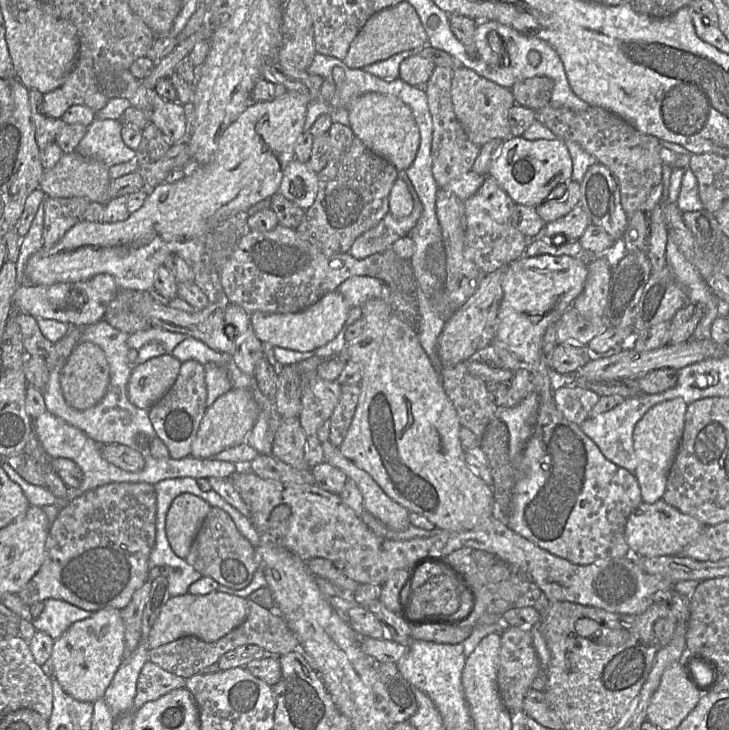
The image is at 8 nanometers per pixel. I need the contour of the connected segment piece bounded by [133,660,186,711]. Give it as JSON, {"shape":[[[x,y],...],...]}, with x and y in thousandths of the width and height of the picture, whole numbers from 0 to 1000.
{"shape":[[[206,904],[196,911],[188,932],[182,974],[232,948],[255,942],[255,930],[230,921]]]}

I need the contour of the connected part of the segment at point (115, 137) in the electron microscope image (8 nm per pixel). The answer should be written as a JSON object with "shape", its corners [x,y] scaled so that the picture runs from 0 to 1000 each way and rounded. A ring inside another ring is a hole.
{"shape":[[[130,160],[103,207],[147,227],[176,222],[185,215],[187,207],[170,196],[167,175],[163,164]]]}

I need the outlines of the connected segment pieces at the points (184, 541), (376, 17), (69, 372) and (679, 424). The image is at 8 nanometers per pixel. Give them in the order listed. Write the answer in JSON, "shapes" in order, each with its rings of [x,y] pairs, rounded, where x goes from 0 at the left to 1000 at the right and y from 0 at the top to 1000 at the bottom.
{"shapes":[[[[250,675],[239,682],[228,705],[226,729],[239,758],[254,766],[288,697],[277,682]]],[[[553,1],[510,21],[481,58],[471,84],[480,93],[497,95],[547,71],[576,67],[584,62],[587,62],[587,48],[572,16],[560,3]]],[[[108,470],[91,493],[82,526],[91,551],[107,562],[130,556],[145,540],[150,500],[141,479],[129,470]]],[[[925,545],[894,558],[872,581],[868,610],[874,626],[870,652],[877,662],[881,688],[898,689],[908,684],[915,653],[929,622],[940,584],[942,553],[936,545]]]]}

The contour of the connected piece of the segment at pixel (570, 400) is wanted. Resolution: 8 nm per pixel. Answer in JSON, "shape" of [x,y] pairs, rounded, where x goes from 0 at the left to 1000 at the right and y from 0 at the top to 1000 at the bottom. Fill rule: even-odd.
{"shape":[[[765,527],[760,533],[765,562],[779,577],[793,582],[808,570],[822,545],[819,538],[790,527]]]}

